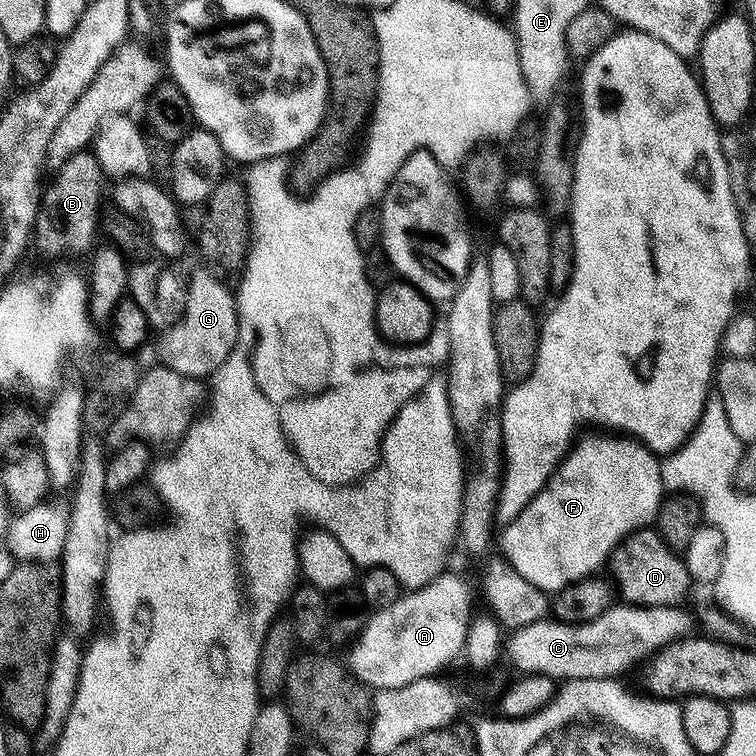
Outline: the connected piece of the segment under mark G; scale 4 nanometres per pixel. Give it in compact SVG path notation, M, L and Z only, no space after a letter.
M196 272L192 281L187 281L188 297L184 312L176 325L163 329L161 336L164 337L156 344L156 352L164 368L172 368L178 374L193 378L211 377L220 369L222 362L226 362L238 338L238 314L233 289L228 289L219 275L208 272Z

